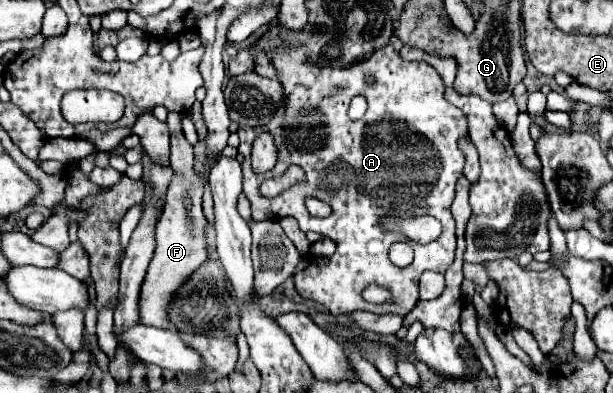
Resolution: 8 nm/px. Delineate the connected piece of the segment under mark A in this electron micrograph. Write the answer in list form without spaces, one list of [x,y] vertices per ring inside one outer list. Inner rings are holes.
[[[388,44],[382,50],[374,52],[368,60],[362,60],[350,68],[316,68],[308,64],[304,48],[294,48],[290,52],[270,52],[268,58],[280,72],[280,82],[284,86],[284,106],[278,108],[274,114],[272,122],[262,126],[264,132],[272,132],[276,138],[276,146],[280,148],[278,152],[278,162],[274,170],[268,174],[252,174],[250,168],[250,148],[254,138],[260,134],[260,126],[250,128],[250,126],[240,126],[238,136],[240,136],[240,146],[238,152],[244,154],[242,162],[242,172],[244,172],[244,194],[252,204],[252,218],[254,220],[264,220],[264,218],[284,218],[284,216],[294,216],[300,224],[300,230],[308,232],[314,230],[326,238],[332,238],[336,242],[336,252],[330,258],[320,258],[320,256],[304,256],[294,272],[294,282],[296,290],[300,296],[310,298],[320,302],[332,316],[338,314],[352,314],[356,310],[368,310],[374,314],[386,314],[386,312],[396,312],[400,316],[406,316],[418,298],[418,278],[426,270],[434,272],[446,272],[446,268],[454,260],[454,250],[456,250],[456,236],[454,236],[454,220],[450,214],[450,204],[454,200],[454,186],[456,180],[462,174],[466,156],[460,148],[460,140],[466,138],[470,140],[468,134],[468,118],[464,116],[462,110],[452,106],[444,98],[444,82],[440,74],[426,62],[404,62],[398,52]],[[366,76],[372,76],[372,82],[366,82]],[[354,96],[364,96],[368,102],[368,110],[364,118],[360,120],[350,120],[348,118],[348,106]],[[304,116],[316,116],[316,124],[304,124]],[[290,164],[298,164],[304,168],[308,182],[298,184],[276,198],[266,198],[260,194],[260,184],[268,178],[280,176]],[[334,172],[350,172],[346,178],[346,184],[340,188],[328,188],[330,174]],[[306,198],[322,198],[332,206],[332,214],[328,218],[314,218],[306,210]],[[418,214],[430,214],[436,220],[442,222],[442,234],[434,244],[428,246],[412,246],[414,248],[414,262],[406,268],[398,268],[388,260],[388,248],[394,242],[408,242],[404,234],[394,234],[394,232],[384,232],[378,226],[380,216],[418,216]],[[368,284],[378,284],[386,288],[392,296],[390,302],[386,304],[370,304],[362,298],[362,292],[366,290]]]

